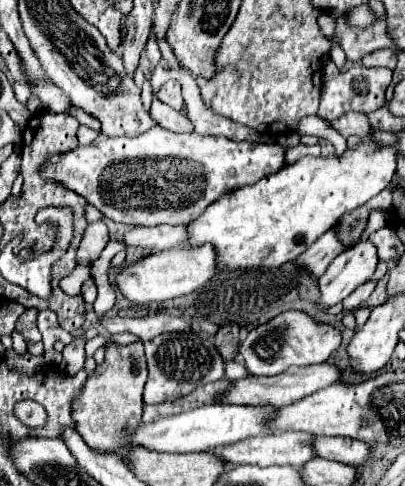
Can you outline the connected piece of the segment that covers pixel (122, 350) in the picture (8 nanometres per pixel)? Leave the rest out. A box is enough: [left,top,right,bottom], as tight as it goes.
[73,343,147,465]

